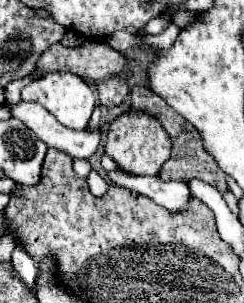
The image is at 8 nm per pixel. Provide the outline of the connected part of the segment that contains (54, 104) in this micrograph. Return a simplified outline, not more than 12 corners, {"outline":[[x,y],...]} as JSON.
{"outline":[[51,72],[21,98],[39,102],[63,126],[85,130],[93,90],[75,74]]}

